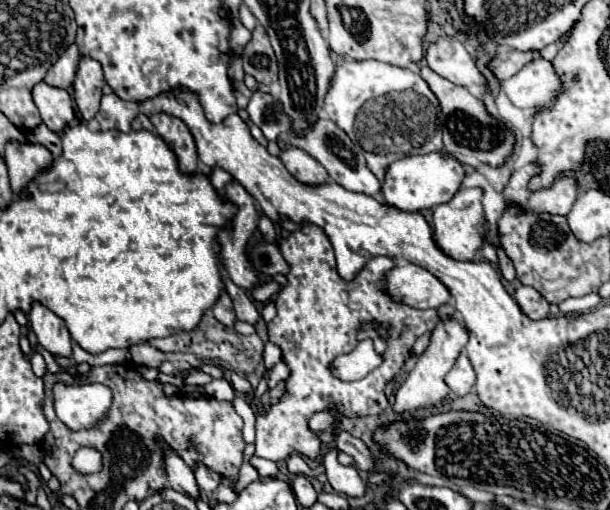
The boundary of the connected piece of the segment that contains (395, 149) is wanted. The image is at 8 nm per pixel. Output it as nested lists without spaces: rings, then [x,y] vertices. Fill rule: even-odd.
[[[374,59],[344,61],[336,65],[328,95],[324,95],[324,111],[354,143],[362,145],[368,169],[380,181],[386,167],[396,159],[442,151],[438,101],[414,71]]]

